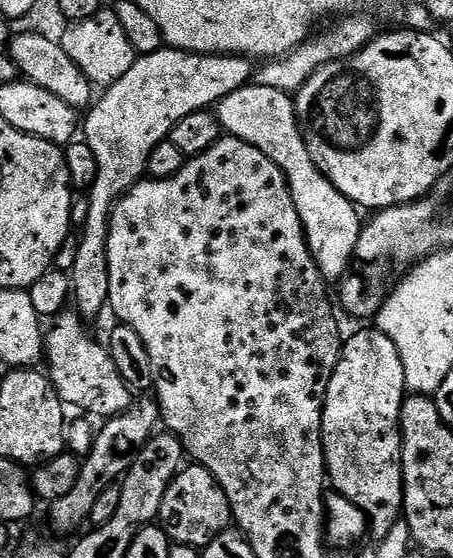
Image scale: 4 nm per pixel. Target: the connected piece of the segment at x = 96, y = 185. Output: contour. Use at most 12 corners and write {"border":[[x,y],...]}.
{"border":[[162,46],[84,113],[97,163],[73,252],[82,318],[109,306],[109,216],[187,114],[255,64]]}

